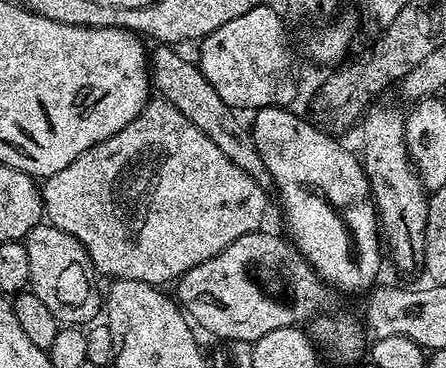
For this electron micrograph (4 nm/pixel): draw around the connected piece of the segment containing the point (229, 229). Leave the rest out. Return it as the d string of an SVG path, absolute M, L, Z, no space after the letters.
M153 97L138 113L135 121L131 121L131 125L127 125L123 129L119 129L119 133L107 137L107 141L99 141L99 145L95 145L79 157L75 157L75 161L71 161L71 165L67 165L67 169L44 180L41 187L41 199L45 203L44 218L53 226L63 229L63 233L71 233L71 237L75 237L75 241L79 241L83 245L83 249L87 249L93 262L94 272L98 276L109 275L108 277L113 279L134 279L154 285L166 285L165 283L172 284L180 279L187 273L187 269L191 269L195 265L215 257L223 249L227 249L231 245L231 241L258 230L264 224L261 222L265 219L267 194L243 169L239 169L238 165L233 164L226 154L211 141L210 137L207 137L201 129L197 129L175 105L162 97Z

